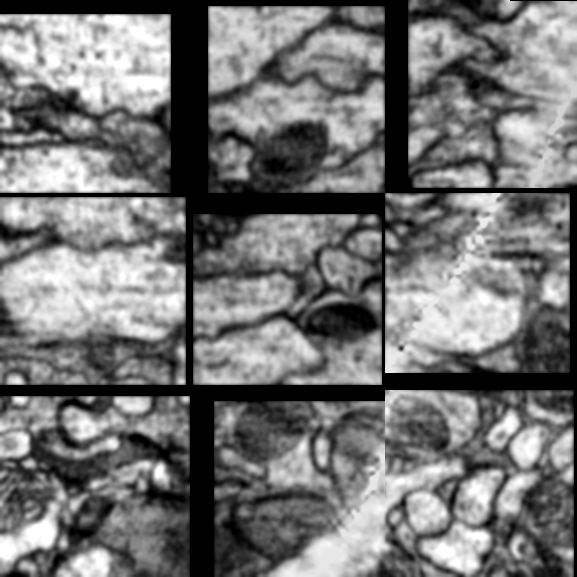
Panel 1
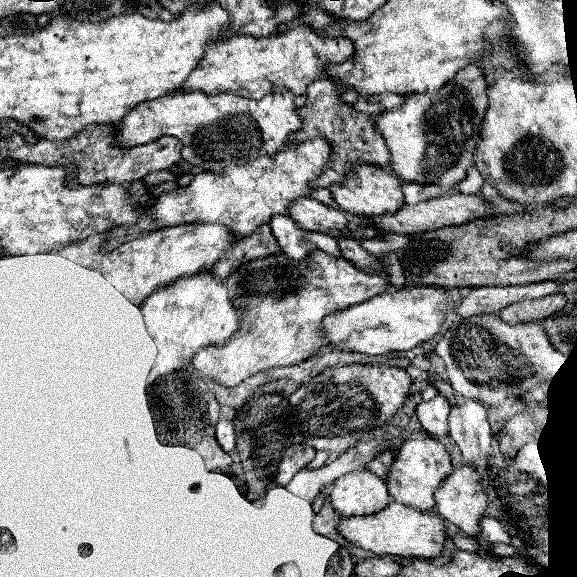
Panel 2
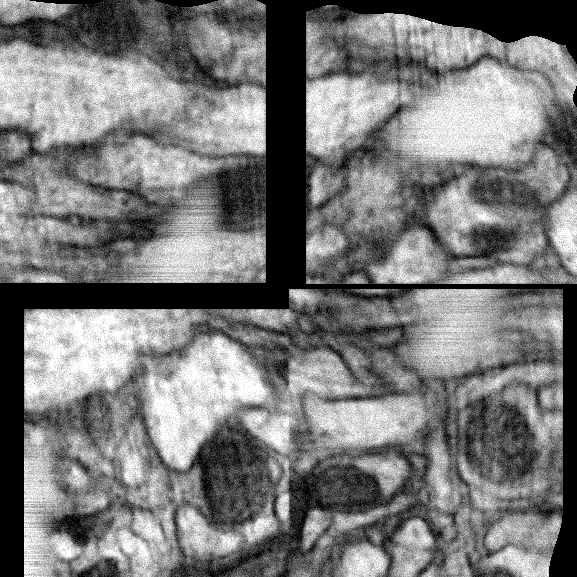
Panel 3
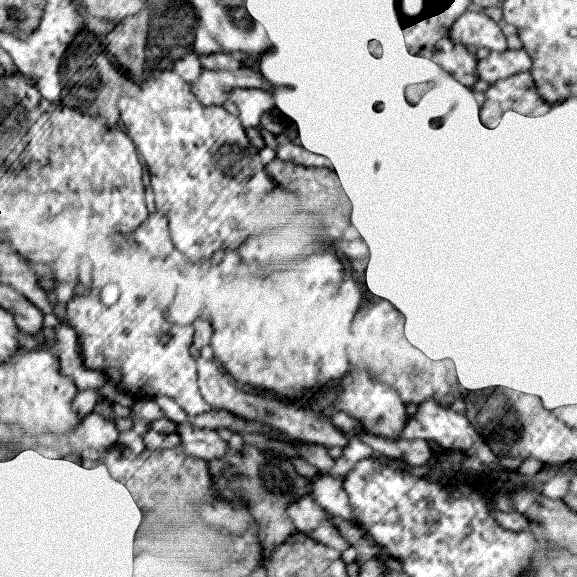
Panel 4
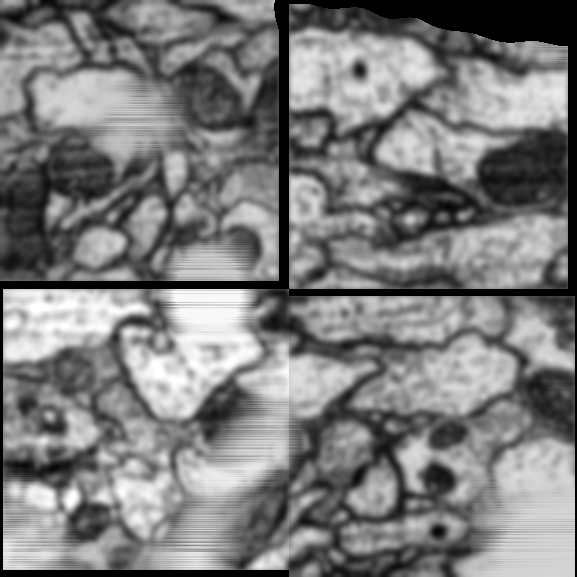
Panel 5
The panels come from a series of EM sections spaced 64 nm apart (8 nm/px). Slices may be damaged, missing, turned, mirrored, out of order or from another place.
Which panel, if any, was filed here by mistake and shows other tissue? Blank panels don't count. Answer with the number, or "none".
4

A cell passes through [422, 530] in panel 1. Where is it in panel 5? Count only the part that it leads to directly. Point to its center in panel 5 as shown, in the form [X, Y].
[97, 246]

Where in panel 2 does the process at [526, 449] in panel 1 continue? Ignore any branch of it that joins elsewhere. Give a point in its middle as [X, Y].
[470, 427]

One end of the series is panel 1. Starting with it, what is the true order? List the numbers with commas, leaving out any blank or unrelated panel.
1, 2, 3, 5

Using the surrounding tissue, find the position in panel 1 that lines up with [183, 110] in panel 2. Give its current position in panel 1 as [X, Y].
[252, 106]

